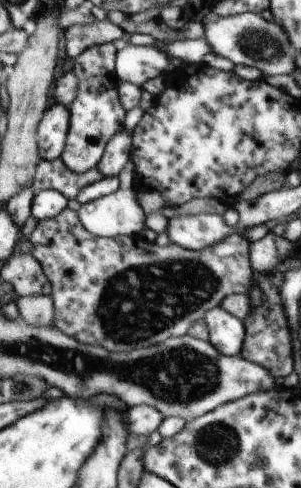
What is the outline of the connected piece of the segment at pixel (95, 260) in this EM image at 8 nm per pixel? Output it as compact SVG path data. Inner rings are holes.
M66 208L56 217L39 221L35 231L31 234L30 241L33 244L31 255L40 264L41 270L52 288L49 296L54 306L52 326L67 336L72 336L80 343L100 346L109 352L131 352L136 348L155 346L165 339L168 341L173 335L185 336L195 323L204 318L207 311L219 306L231 295L247 294L253 286L254 271L251 263L250 243L247 238L239 234L239 231L203 250L187 250L172 243L167 247L159 247L155 242L145 241L141 235L139 237L97 238L84 228L77 213Z

